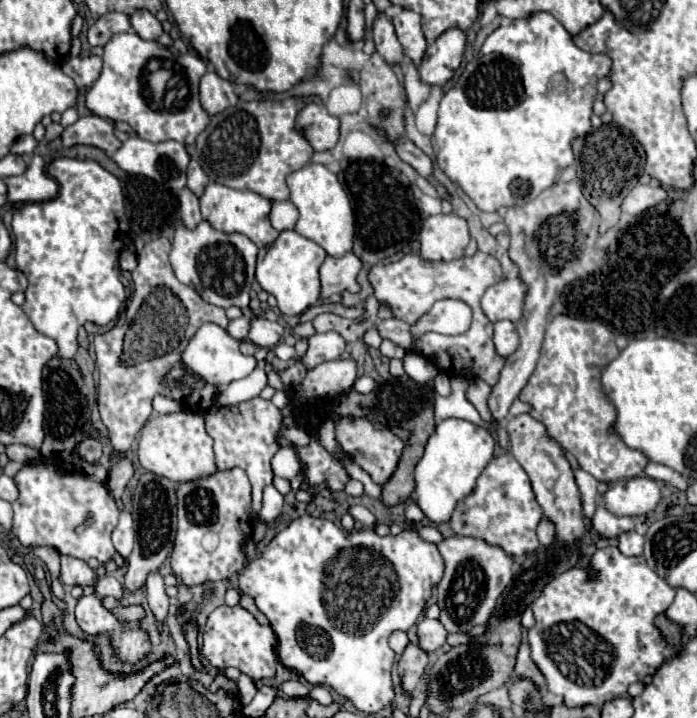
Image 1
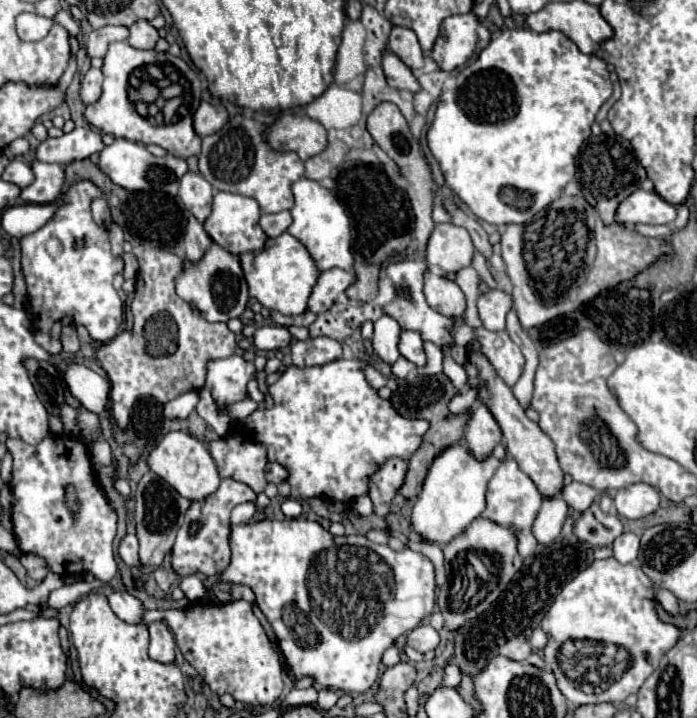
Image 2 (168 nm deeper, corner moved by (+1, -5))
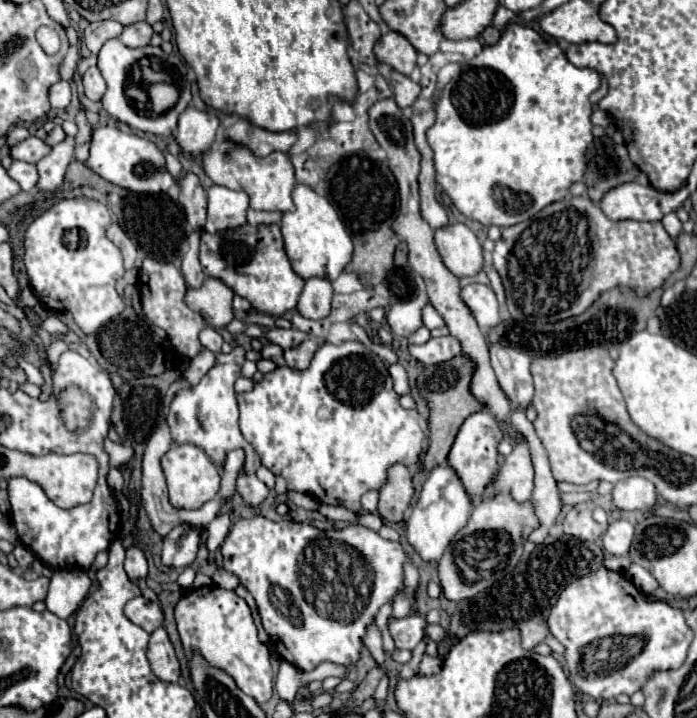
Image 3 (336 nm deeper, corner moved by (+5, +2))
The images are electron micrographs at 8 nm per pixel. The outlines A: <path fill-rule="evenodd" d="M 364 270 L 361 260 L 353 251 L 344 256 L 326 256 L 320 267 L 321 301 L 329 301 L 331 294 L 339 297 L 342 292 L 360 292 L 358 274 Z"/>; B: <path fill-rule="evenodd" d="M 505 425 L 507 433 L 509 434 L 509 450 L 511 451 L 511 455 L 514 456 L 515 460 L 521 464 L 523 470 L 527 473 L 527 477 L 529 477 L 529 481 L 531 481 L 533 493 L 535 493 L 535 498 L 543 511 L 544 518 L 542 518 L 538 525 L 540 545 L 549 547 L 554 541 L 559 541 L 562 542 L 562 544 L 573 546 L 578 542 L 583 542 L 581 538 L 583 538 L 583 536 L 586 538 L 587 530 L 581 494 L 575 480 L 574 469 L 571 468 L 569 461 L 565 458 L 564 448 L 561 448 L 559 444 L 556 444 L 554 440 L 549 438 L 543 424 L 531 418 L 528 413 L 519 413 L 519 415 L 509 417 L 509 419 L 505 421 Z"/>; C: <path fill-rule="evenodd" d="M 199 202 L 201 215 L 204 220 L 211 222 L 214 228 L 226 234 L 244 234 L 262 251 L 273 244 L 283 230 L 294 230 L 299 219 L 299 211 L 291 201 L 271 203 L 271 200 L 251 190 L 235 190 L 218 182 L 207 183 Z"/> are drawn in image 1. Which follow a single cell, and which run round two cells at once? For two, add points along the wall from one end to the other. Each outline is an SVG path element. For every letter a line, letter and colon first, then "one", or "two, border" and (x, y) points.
A: one
B: two, border (544, 517), (552, 523), (556, 540)
C: two, border (272, 203), (268, 217), (270, 223), (279, 232)

